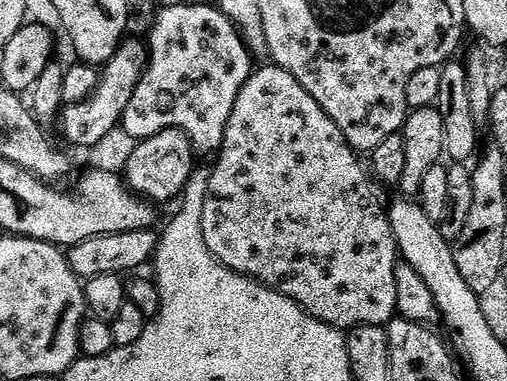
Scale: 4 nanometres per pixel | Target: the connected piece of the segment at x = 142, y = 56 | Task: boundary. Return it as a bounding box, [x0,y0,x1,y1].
[58,36,148,146]

